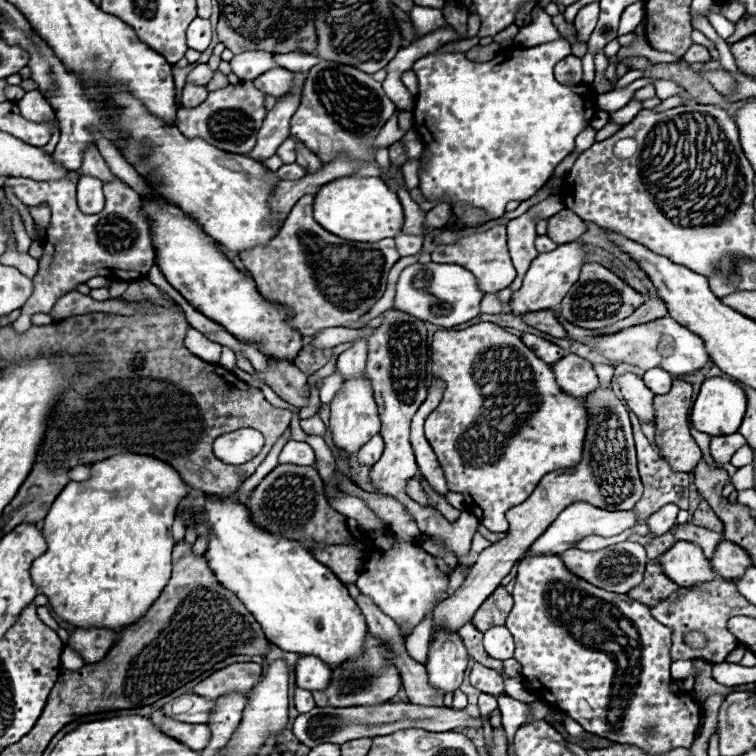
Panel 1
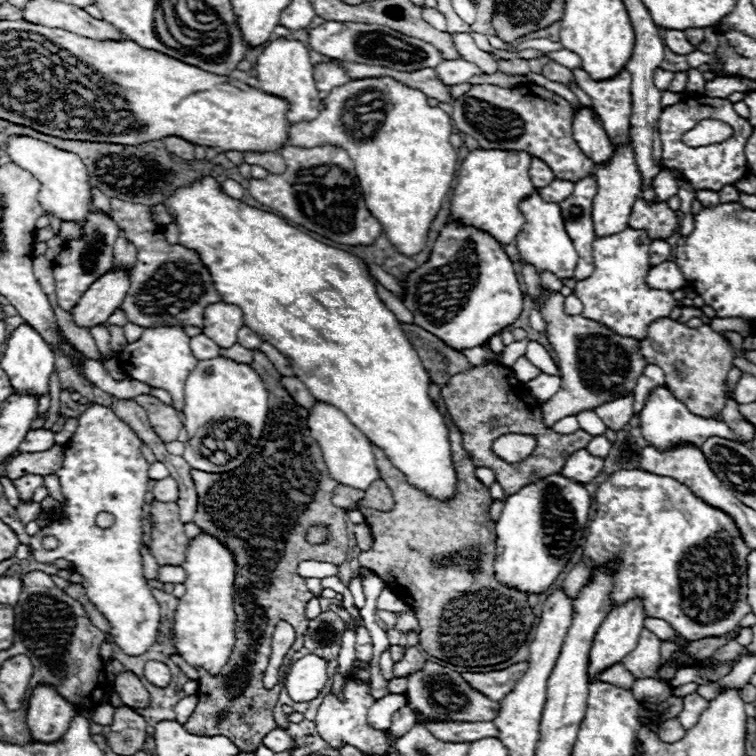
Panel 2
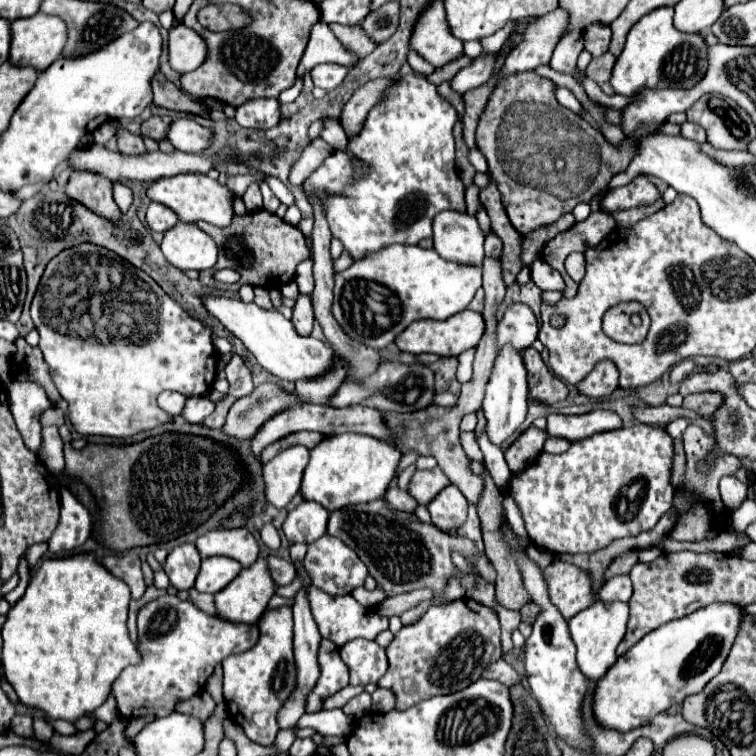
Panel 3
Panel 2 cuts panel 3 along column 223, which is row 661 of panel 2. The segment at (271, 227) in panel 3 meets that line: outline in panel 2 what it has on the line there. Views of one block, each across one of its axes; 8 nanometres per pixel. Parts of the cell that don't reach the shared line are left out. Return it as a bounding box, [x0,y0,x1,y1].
[184,352,348,752]

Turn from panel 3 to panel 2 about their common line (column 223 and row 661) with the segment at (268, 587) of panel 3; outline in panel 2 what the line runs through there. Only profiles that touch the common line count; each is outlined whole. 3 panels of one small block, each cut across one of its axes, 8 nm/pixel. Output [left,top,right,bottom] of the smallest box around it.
[588,598,644,676]

